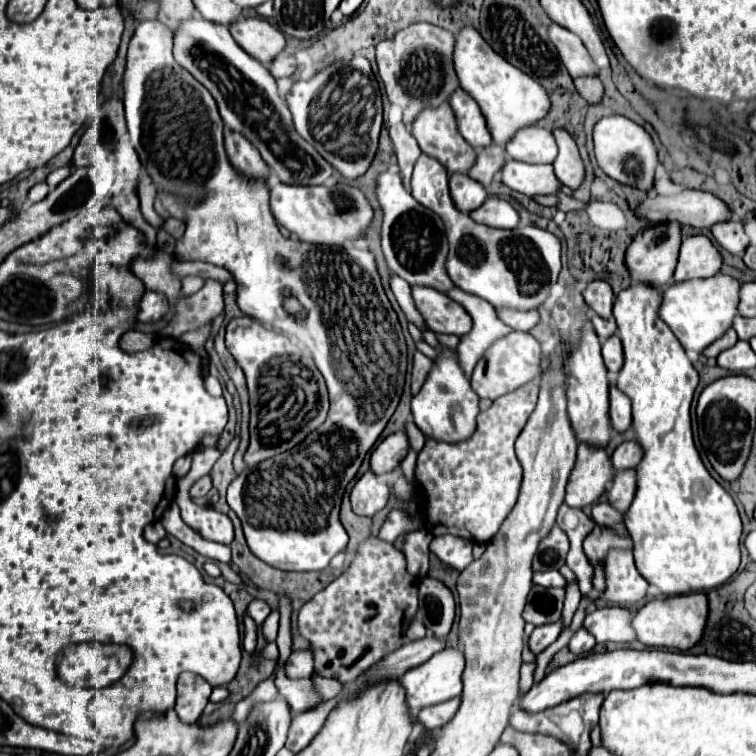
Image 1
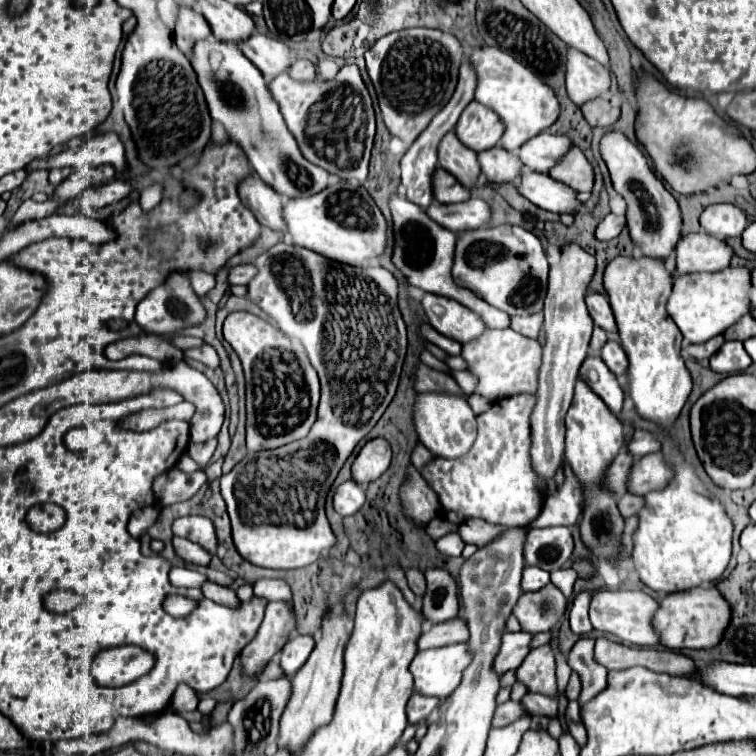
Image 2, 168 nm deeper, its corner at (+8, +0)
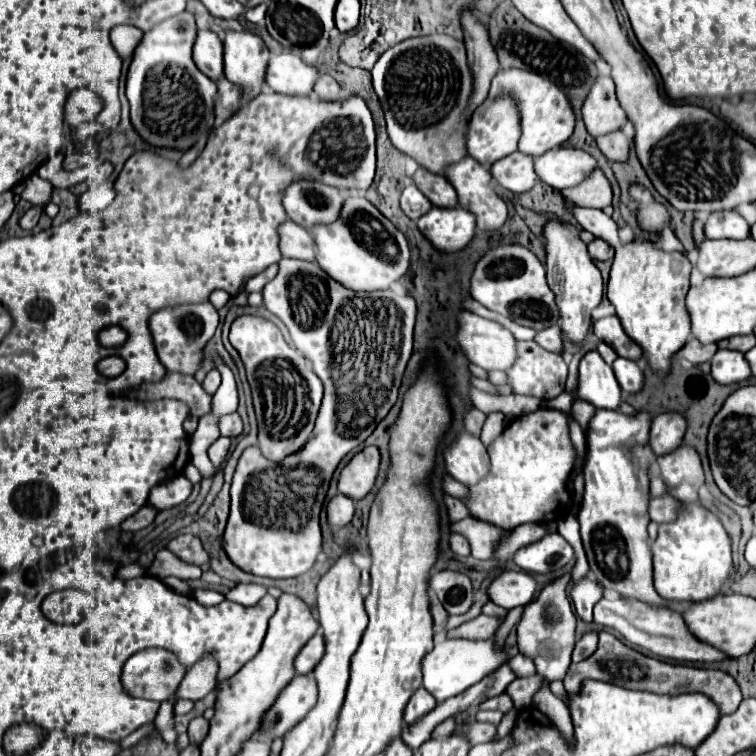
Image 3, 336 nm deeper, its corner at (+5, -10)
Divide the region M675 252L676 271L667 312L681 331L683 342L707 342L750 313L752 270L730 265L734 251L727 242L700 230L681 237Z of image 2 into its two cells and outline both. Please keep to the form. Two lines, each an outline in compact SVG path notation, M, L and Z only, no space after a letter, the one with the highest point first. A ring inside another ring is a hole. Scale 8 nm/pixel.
M702 230L681 237L675 252L675 274L678 275L718 272L730 266L734 255L733 248L727 242Z
M731 265L718 272L675 274L672 292L667 301L667 312L683 335L683 342L700 344L722 335L729 326L736 324L751 310L749 292L752 270Z

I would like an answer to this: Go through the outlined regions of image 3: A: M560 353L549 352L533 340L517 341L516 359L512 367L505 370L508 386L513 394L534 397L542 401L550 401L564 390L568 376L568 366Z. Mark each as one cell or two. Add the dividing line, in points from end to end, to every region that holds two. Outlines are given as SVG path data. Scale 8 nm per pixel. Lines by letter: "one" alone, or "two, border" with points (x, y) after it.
A: one

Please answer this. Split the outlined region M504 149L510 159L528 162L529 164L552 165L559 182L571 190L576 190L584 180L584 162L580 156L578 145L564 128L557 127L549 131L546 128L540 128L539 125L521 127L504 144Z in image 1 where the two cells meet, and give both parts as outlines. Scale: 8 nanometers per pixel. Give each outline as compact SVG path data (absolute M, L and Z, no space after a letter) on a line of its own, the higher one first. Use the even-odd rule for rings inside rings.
M539 125L521 127L506 144L508 157L529 164L550 164L558 153L554 134Z
M552 128L551 133L554 134L558 147L557 156L552 163L554 174L561 184L576 190L584 180L584 162L578 145L564 128Z

